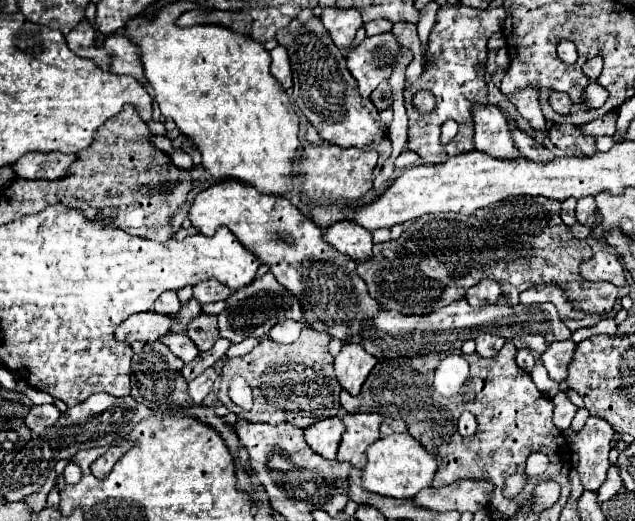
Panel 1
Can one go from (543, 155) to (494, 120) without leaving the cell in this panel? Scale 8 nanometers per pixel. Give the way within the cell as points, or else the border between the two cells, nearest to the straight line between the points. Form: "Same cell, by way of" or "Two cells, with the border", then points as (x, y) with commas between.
Two cells, with the border (508, 118), (508, 126), (512, 131), (514, 142), (520, 149), (520, 152), (523, 154), (523, 157)

